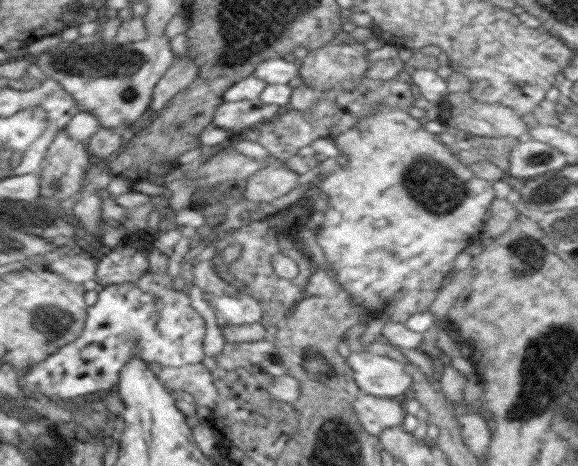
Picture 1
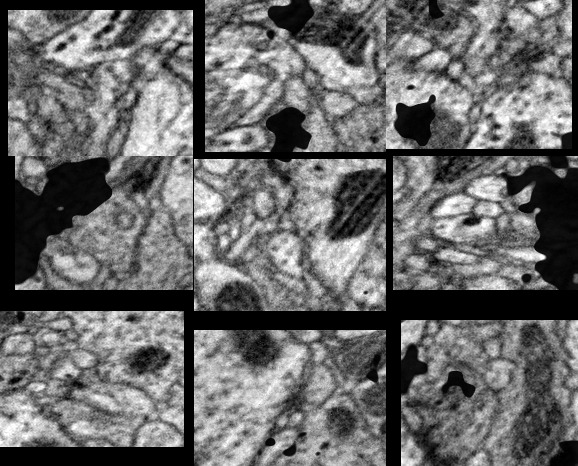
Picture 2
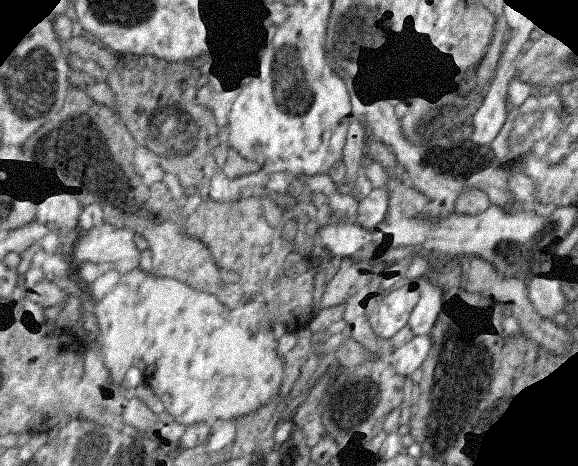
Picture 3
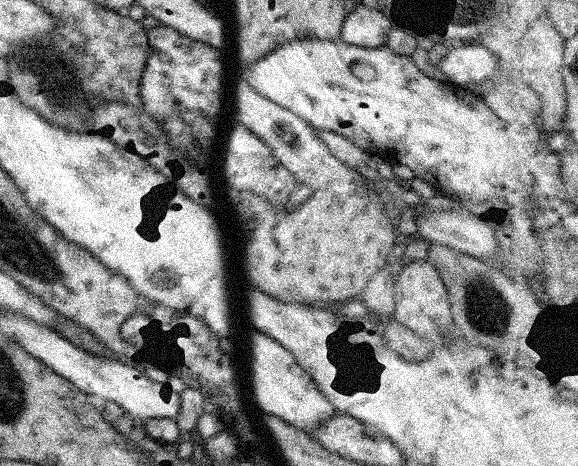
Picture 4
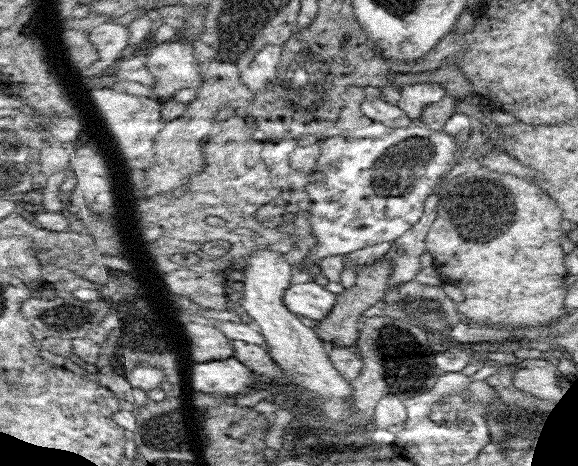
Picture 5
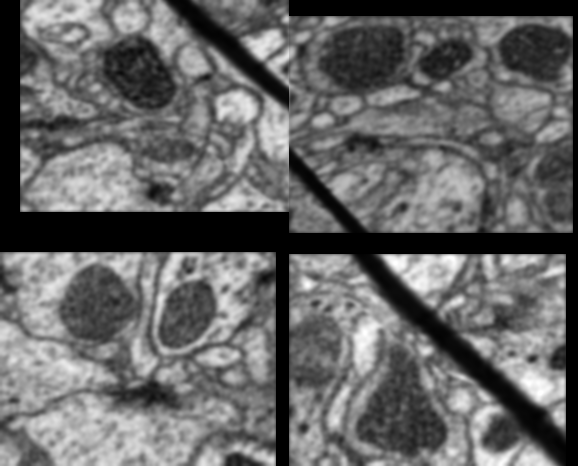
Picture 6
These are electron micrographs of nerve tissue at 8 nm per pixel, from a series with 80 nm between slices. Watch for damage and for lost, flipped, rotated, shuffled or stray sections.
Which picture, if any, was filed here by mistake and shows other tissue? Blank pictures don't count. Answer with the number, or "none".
4

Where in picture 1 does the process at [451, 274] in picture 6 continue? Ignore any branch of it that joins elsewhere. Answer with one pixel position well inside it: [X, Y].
[404, 211]

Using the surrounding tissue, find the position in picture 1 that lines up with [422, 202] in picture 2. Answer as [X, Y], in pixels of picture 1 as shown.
[209, 90]

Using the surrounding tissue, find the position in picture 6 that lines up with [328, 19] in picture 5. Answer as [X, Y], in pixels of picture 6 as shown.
[309, 429]

